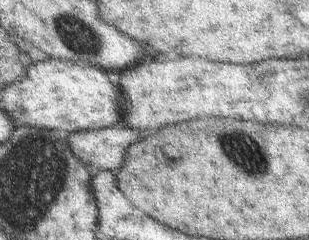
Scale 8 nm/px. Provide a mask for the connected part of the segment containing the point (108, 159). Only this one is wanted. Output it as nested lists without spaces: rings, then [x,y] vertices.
[[[118,125],[67,134],[67,141],[76,158],[91,171],[117,172],[124,164],[128,147],[142,141],[148,132]]]

